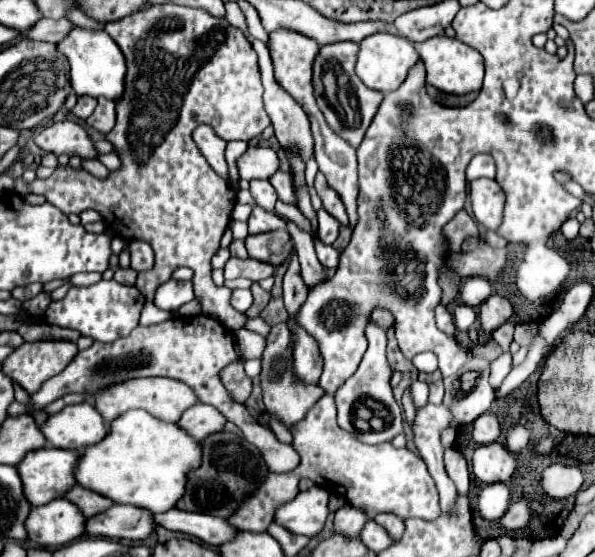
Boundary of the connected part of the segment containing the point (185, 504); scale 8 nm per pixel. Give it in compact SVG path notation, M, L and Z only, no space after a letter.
M231 432L211 434L201 442L203 446L203 464L201 468L189 474L189 484L185 496L179 500L177 508L187 512L203 512L213 516L231 518L237 508L259 488L263 478L267 478L267 462L255 446L245 442L241 436Z

